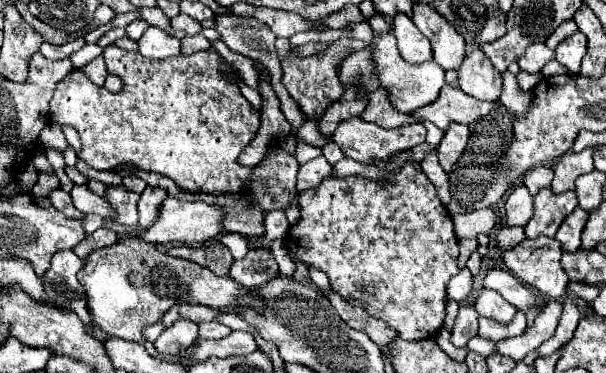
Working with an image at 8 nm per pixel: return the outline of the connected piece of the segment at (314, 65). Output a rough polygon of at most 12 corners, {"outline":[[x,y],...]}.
{"outline":[[339,38],[308,59],[282,61],[282,83],[310,121],[342,97],[334,71],[367,45]]}

